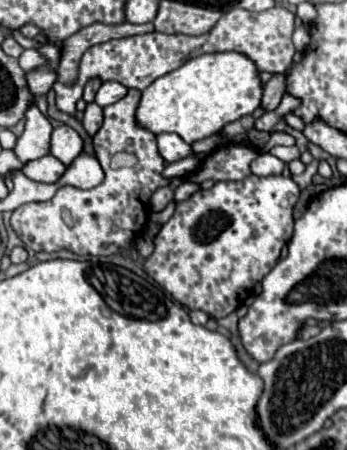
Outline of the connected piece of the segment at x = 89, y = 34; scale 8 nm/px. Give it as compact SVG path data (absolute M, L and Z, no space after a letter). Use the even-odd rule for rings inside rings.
M92 24L82 28L80 32L72 34L66 40L56 42L56 46L60 48L60 62L58 62L58 80L60 82L74 82L76 78L76 68L78 62L82 58L82 54L100 42L108 42L110 38L124 38L124 36L134 36L134 34L146 34L152 32L154 26L152 24L118 24L118 26L108 26L108 24Z

